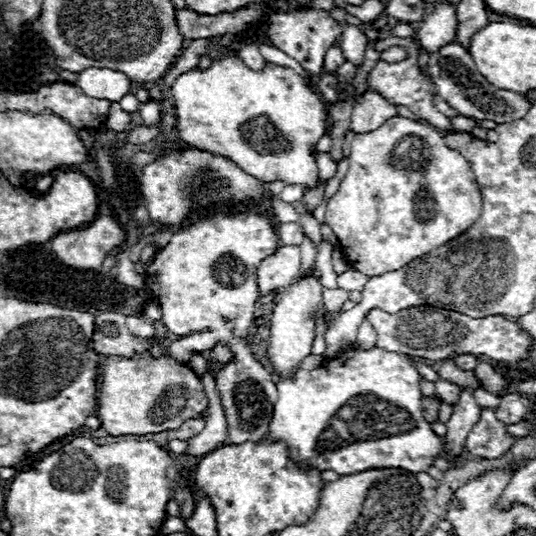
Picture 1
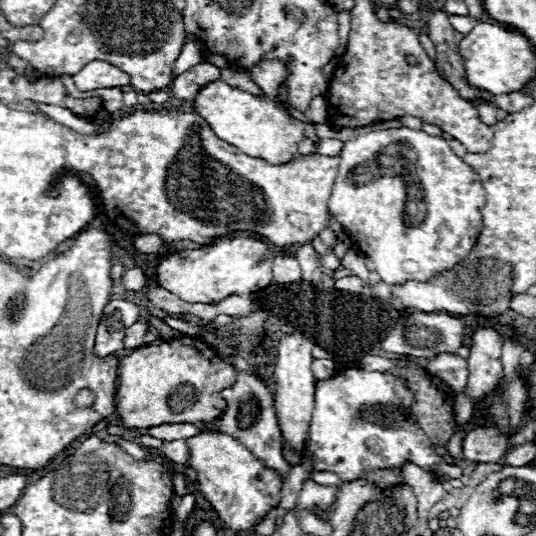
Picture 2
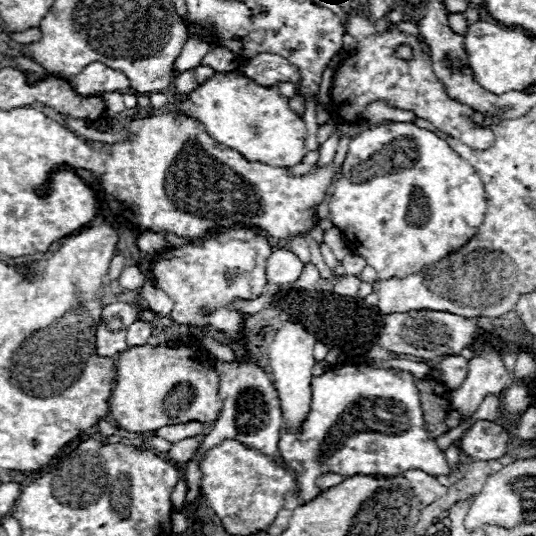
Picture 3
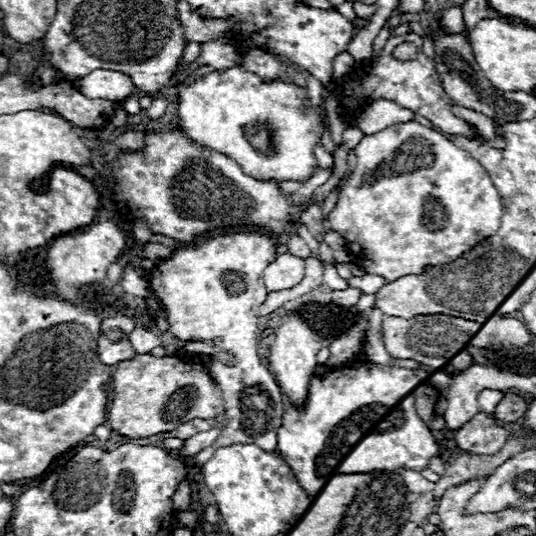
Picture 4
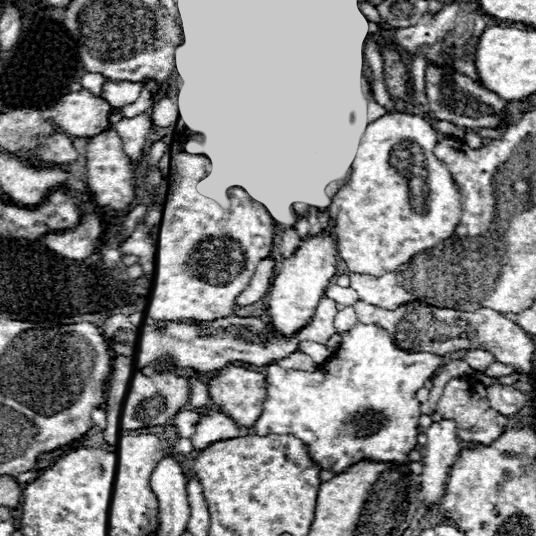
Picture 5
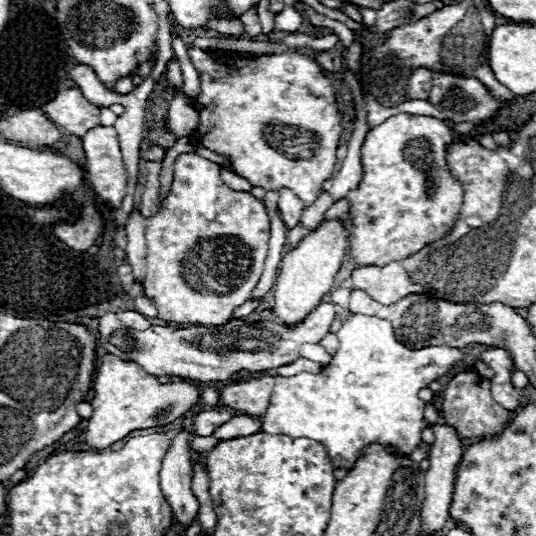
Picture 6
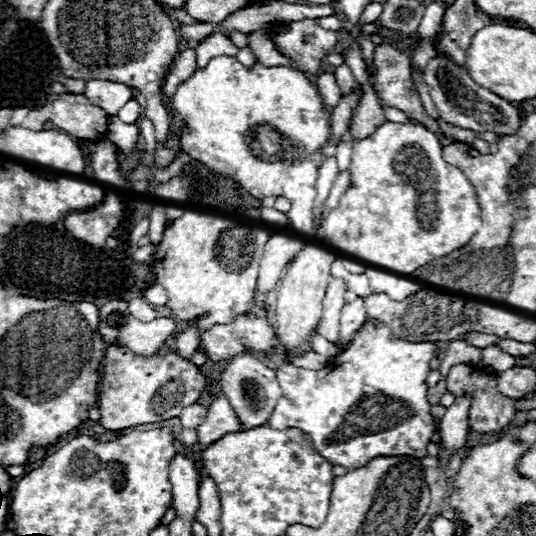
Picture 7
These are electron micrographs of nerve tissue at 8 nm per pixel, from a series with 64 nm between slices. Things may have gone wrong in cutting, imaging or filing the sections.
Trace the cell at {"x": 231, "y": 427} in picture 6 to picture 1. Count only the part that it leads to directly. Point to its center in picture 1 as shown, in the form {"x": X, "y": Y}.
{"x": 216, "y": 433}

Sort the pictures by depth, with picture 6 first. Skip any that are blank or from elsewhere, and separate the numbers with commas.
6, 5, 7, 1, 4, 3, 2

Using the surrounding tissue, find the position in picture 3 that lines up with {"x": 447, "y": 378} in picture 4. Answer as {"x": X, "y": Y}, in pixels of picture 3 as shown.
{"x": 451, "y": 382}

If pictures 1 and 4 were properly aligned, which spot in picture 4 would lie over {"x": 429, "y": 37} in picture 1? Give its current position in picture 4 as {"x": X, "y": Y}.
{"x": 433, "y": 36}

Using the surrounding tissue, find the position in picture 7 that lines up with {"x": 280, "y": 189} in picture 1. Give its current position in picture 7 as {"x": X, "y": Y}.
{"x": 278, "y": 198}

